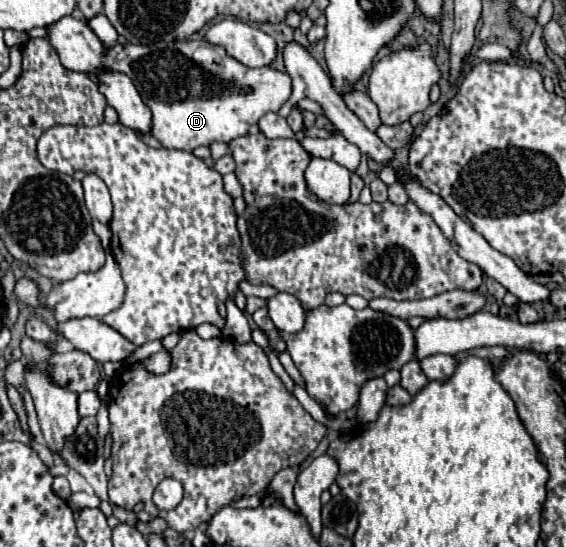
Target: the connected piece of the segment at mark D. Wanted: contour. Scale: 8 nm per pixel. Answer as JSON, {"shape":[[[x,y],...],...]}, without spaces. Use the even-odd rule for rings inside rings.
{"shape":[[[63,17],[47,29],[49,29],[49,41],[59,53],[63,67],[71,71],[81,71],[81,73],[93,73],[93,75],[99,69],[125,73],[135,83],[143,101],[153,111],[151,135],[159,139],[161,145],[167,149],[193,151],[195,147],[211,145],[213,141],[229,143],[231,139],[245,135],[249,127],[257,123],[267,111],[279,111],[281,105],[291,95],[291,77],[287,73],[275,71],[273,67],[261,67],[261,69],[245,67],[233,57],[225,55],[221,47],[213,47],[207,41],[173,41],[173,43],[155,43],[155,45],[133,45],[133,43],[119,45],[117,43],[113,47],[105,47],[99,41],[99,37],[91,31],[91,27],[87,27],[87,21],[77,19],[77,17]],[[199,47],[213,47],[213,63],[209,69],[203,69],[193,61],[193,55]]]}

